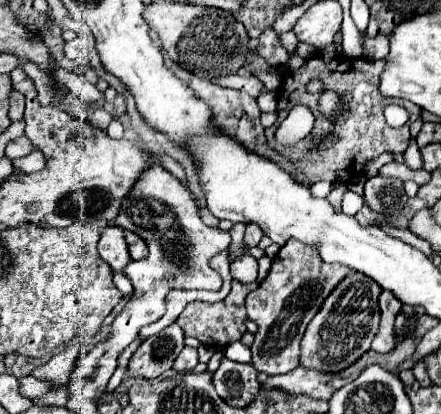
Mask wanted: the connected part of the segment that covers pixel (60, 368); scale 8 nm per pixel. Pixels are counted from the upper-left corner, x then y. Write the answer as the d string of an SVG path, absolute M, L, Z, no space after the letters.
M73 342L73 344L67 346L63 352L51 356L45 366L35 368L31 374L33 374L35 378L53 380L55 388L59 388L59 386L63 386L63 384L69 382L69 374L71 374L71 370L75 368L75 364L77 364L77 360L79 360L79 356L81 356L83 352L85 352L85 346L83 346L81 342Z

